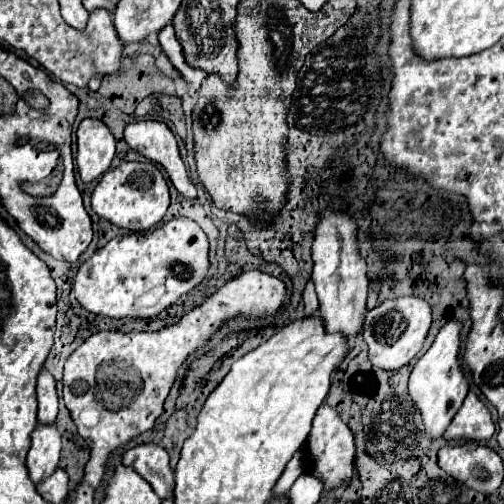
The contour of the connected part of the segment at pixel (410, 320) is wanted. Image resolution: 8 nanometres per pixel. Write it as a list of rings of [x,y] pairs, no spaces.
[[[399,297],[371,309],[363,323],[363,339],[369,345],[369,361],[375,367],[393,371],[407,365],[423,347],[431,327],[431,307],[421,297]]]

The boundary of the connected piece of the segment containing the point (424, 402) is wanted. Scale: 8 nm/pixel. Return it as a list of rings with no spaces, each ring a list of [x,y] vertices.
[[[457,319],[447,321],[441,331],[437,333],[433,345],[429,351],[415,363],[411,377],[409,377],[409,395],[415,403],[415,407],[421,411],[421,419],[425,425],[425,431],[437,439],[443,435],[447,425],[451,423],[453,415],[461,407],[463,399],[469,391],[469,381],[463,373],[463,367],[459,363],[459,347],[461,347],[461,329],[463,323]]]

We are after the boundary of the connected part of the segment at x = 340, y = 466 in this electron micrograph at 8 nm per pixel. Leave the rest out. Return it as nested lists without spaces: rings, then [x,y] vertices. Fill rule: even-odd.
[[[321,405],[317,409],[317,415],[313,419],[313,429],[307,437],[307,453],[309,453],[309,469],[313,469],[325,483],[325,489],[337,487],[341,483],[349,483],[351,475],[355,473],[355,441],[353,441],[353,433],[351,429],[341,421],[341,417],[337,415],[335,409],[331,409],[329,405]]]

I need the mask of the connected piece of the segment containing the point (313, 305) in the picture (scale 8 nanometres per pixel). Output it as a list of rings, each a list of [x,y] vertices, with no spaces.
[[[309,279],[303,291],[303,303],[305,303],[305,315],[313,315],[319,309],[319,301],[317,301],[317,293],[315,293],[315,285]]]

